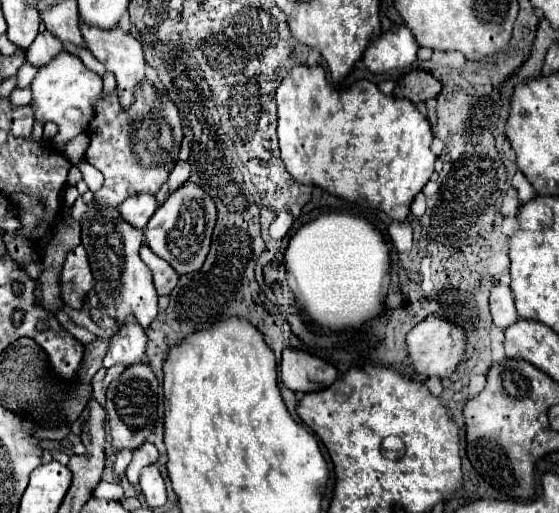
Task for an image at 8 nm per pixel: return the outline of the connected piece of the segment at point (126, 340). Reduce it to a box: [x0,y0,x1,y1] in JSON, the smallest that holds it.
[104,316,146,368]

